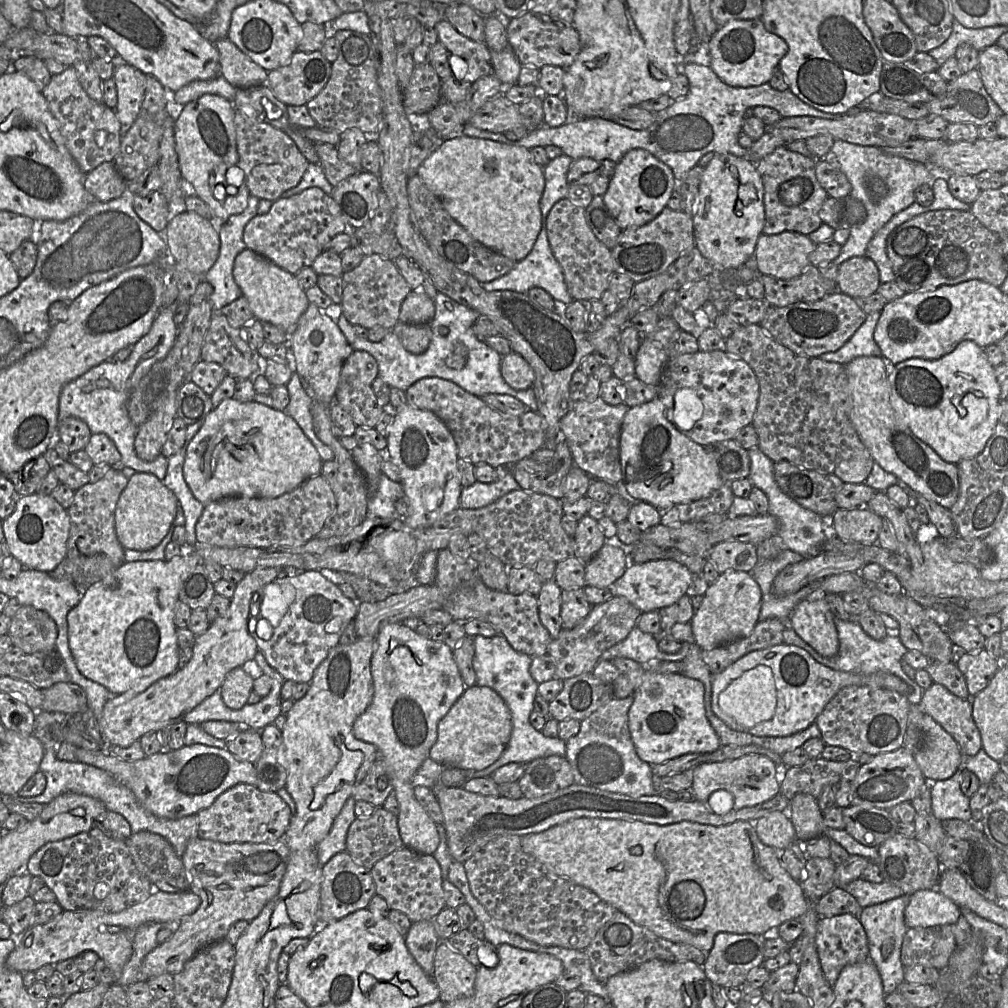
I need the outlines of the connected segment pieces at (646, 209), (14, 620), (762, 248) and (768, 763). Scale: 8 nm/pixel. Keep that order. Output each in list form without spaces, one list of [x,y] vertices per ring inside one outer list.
[[[632,149],[617,163],[603,201],[623,231],[653,220],[667,206],[674,190],[675,177],[669,166],[644,149]]]
[[[24,605],[11,618],[7,634],[13,646],[33,654],[56,648],[58,630],[48,613]]]
[[[797,232],[761,234],[754,251],[757,271],[777,279],[797,277],[810,264],[809,255],[815,247],[808,235]]]
[[[749,754],[723,762],[703,763],[692,770],[692,790],[695,800],[708,804],[710,796],[716,791],[726,791],[732,795],[732,810],[756,806],[779,794],[782,782],[781,773],[786,771],[784,764],[775,767],[773,761],[764,755]]]

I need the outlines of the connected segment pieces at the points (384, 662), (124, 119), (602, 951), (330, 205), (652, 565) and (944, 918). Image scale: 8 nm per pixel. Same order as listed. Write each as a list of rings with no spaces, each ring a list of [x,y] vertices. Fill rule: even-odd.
[[[403,623],[382,627],[371,658],[374,695],[371,704],[353,724],[354,736],[378,749],[389,766],[399,803],[398,827],[404,847],[432,855],[439,845],[437,824],[414,795],[416,774],[437,740],[437,726],[466,689],[453,650],[444,641],[424,638]]]
[[[113,60],[113,79],[117,88],[117,106],[114,113],[120,123],[120,135],[123,137],[137,119],[144,100],[148,75],[122,61]]]
[[[617,910],[583,951],[590,960],[595,977],[604,984],[611,976],[635,968],[651,959],[669,962],[693,961],[703,967],[707,954],[693,945],[672,942],[660,937],[651,930],[634,923],[624,913]]]
[[[311,187],[289,198],[281,197],[273,201],[268,213],[256,215],[247,223],[243,241],[246,248],[296,275],[312,266],[332,238],[348,230],[332,196],[320,188]]]
[[[671,559],[653,560],[646,563],[630,563],[624,574],[612,585],[614,595],[626,598],[642,613],[659,611],[675,603],[692,582],[692,573],[681,563]]]
[[[937,888],[919,890],[909,897],[904,922],[908,928],[953,925],[961,914],[960,908]]]

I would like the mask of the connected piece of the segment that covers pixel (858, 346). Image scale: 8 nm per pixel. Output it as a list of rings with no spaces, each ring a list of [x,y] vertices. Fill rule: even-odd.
[[[881,312],[868,314],[865,322],[841,348],[824,353],[819,358],[846,365],[860,356],[882,357],[882,352],[874,340],[874,331],[880,316]]]

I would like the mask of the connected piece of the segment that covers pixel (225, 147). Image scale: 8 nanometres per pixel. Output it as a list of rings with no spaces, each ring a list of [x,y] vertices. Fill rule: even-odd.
[[[204,94],[187,103],[174,123],[181,175],[190,184],[192,193],[209,206],[213,215],[211,221],[216,225],[218,232],[230,216],[240,214],[247,208],[250,197],[249,189],[245,184],[245,174],[244,183],[238,189],[228,184],[226,180],[227,170],[236,166],[239,159],[234,116],[235,107],[232,102],[218,95]],[[216,185],[226,188],[226,196],[223,200],[215,197]]]

